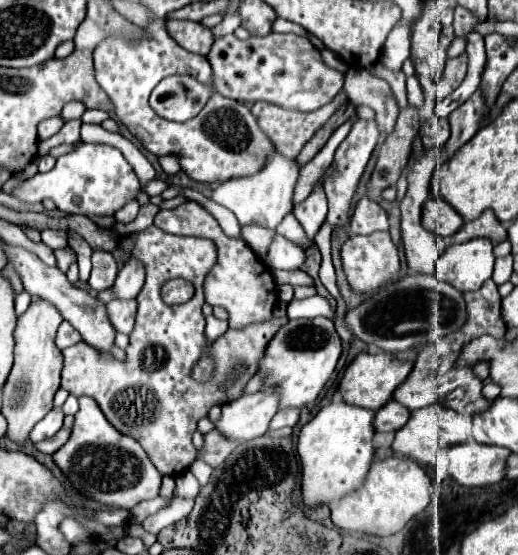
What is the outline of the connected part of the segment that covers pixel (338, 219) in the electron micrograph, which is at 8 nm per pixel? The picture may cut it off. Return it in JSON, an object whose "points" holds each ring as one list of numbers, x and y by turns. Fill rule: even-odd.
{"points":[[359,119,353,129,349,131,349,135,345,137,345,141,339,145,337,153,335,153,335,173,331,179,325,181,325,193,327,193,328,202,328,214,327,223,337,229,337,227,343,227,347,221,349,221,349,209,351,209,351,201,357,193,357,187,359,187,359,179,371,159,371,153,377,145,377,139,379,139,379,129,377,129,377,123,375,121,365,121,365,119]]}

